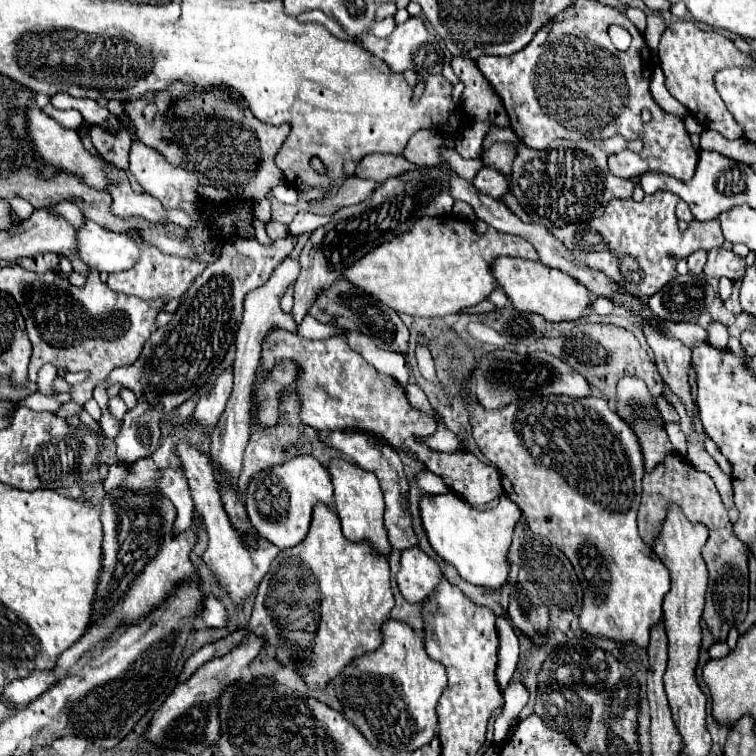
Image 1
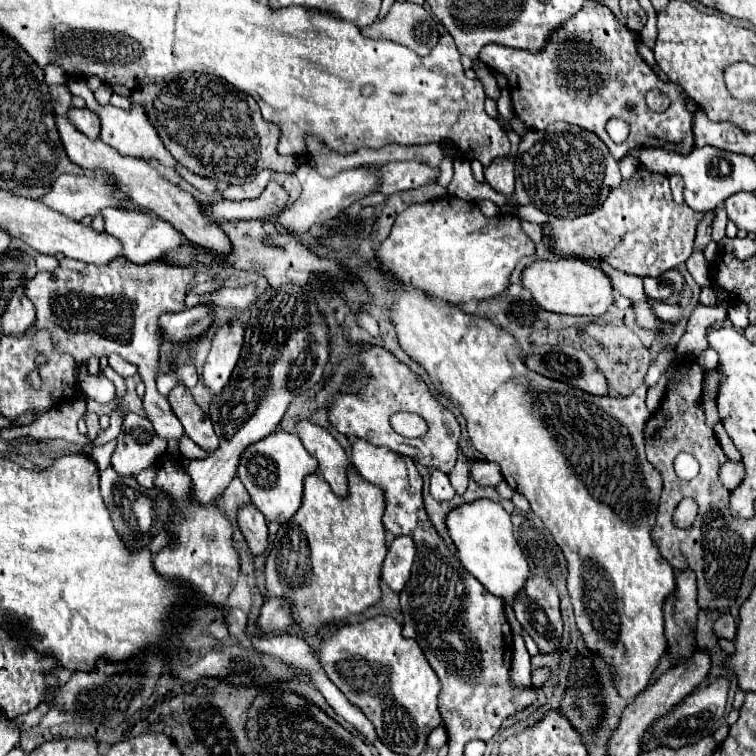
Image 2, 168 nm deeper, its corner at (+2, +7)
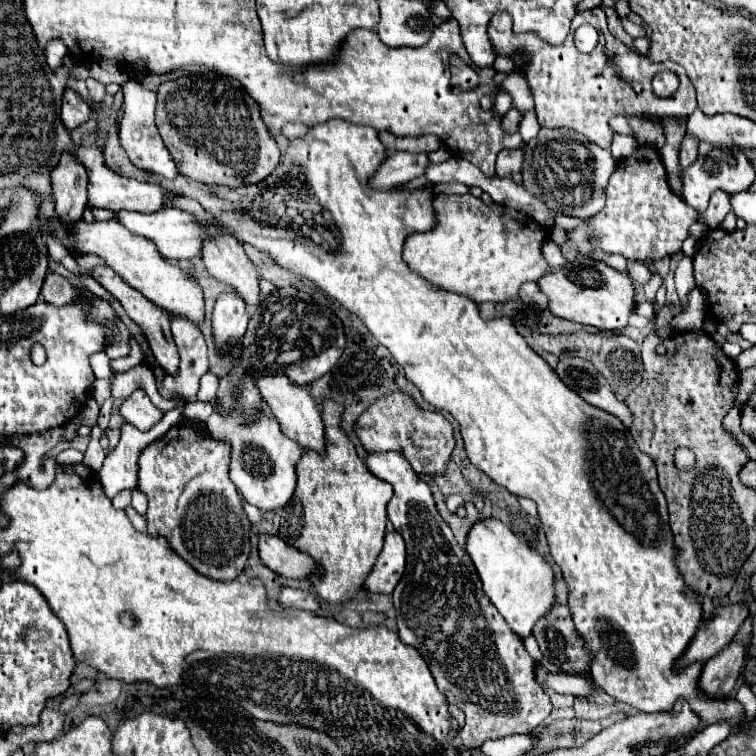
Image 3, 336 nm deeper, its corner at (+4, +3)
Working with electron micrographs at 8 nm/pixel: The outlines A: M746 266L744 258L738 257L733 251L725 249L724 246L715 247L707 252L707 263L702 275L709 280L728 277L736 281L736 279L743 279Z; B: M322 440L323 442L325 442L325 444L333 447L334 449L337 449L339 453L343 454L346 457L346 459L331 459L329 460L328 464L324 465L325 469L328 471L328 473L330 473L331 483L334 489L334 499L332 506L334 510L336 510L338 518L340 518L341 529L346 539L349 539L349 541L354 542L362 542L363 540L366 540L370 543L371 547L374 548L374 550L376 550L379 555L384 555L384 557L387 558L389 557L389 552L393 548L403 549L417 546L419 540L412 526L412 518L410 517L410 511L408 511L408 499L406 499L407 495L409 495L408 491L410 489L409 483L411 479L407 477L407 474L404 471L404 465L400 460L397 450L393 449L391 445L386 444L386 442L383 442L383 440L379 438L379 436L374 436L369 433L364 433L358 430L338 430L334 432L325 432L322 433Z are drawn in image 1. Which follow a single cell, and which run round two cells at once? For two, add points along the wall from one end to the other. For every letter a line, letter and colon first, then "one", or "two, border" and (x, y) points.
A: one
B: two, border (346, 459), (369, 470), (376, 477), (383, 500), (383, 526), (392, 548)

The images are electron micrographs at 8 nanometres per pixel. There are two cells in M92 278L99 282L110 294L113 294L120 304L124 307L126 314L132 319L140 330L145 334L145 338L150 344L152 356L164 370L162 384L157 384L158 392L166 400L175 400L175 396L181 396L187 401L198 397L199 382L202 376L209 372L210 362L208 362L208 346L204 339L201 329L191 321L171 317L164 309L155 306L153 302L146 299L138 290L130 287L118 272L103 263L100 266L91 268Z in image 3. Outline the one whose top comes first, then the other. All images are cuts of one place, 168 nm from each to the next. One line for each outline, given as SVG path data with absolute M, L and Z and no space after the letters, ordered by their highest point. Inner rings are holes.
M106 263L91 268L90 274L96 282L99 282L110 294L113 294L115 298L120 301L120 304L124 307L129 318L138 324L150 344L152 356L155 358L157 364L161 366L164 371L170 374L176 374L180 362L180 355L176 343L174 342L174 337L172 336L170 326L171 315L167 315L164 309L155 306L153 302L146 299L146 296L143 296L142 293L138 293L138 290L135 290L135 288L130 287L130 284L127 284L126 281L118 275L118 272L114 271L110 266L107 266Z
M171 317L170 326L180 362L176 374L164 371L162 384L157 384L158 392L166 400L181 396L190 401L198 397L200 379L209 372L208 346L201 329L191 321Z

